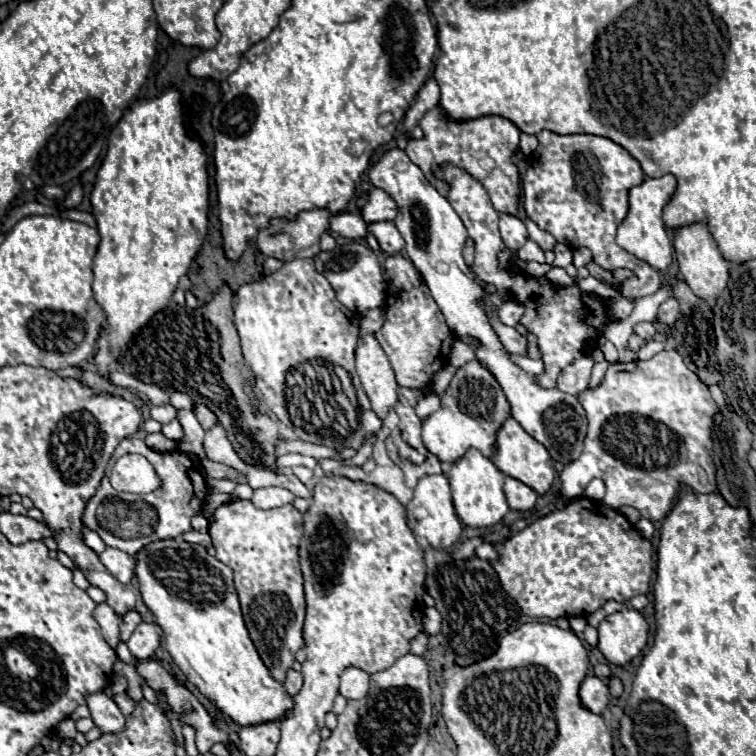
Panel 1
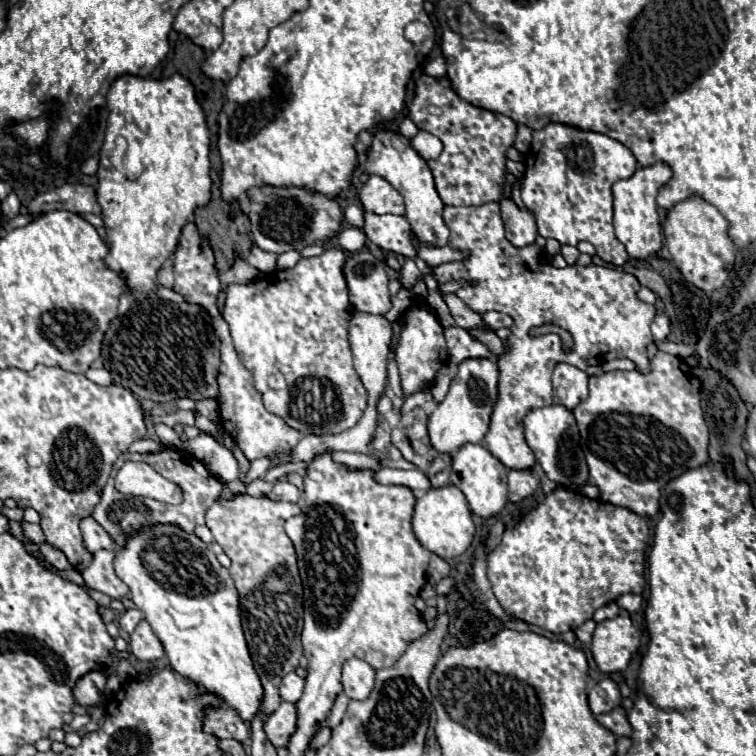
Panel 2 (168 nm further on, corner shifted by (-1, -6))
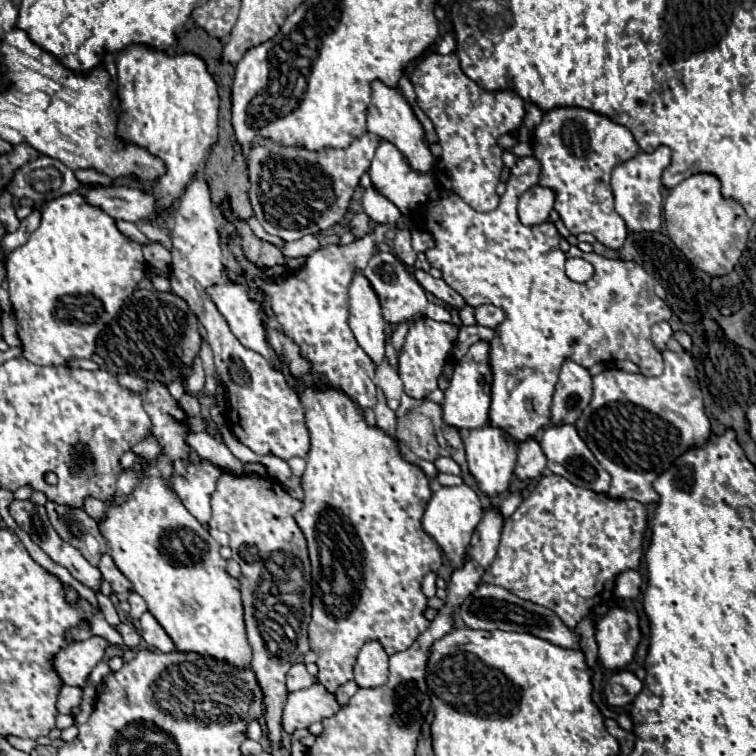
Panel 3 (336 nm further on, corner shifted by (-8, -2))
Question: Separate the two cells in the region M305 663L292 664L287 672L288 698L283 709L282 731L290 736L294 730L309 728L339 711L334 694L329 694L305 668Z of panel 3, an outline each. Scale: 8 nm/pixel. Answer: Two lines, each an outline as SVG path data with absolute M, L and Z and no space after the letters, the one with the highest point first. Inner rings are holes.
M303 662L292 664L286 677L288 693L306 689L307 687L313 686L315 683L316 678L307 672L305 666L306 664Z
M317 681L311 687L290 692L283 709L283 734L288 737L294 730L308 729L310 724L329 718L339 709L335 695L329 694Z

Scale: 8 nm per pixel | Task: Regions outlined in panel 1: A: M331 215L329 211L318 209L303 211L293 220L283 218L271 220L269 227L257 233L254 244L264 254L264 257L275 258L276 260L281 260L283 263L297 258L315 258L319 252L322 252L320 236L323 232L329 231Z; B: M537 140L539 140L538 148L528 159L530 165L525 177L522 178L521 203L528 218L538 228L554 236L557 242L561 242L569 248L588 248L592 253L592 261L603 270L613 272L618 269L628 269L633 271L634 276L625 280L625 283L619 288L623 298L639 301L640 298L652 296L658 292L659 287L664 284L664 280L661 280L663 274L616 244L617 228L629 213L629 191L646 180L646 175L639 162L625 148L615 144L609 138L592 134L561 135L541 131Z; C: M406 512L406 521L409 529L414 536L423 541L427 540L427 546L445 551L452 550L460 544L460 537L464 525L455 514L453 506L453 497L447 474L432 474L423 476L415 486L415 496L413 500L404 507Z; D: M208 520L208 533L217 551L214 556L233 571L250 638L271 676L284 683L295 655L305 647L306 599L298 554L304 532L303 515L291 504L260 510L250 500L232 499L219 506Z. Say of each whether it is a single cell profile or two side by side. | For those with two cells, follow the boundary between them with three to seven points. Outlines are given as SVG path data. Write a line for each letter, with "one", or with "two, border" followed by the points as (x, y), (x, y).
A: one
B: one
C: one
D: one

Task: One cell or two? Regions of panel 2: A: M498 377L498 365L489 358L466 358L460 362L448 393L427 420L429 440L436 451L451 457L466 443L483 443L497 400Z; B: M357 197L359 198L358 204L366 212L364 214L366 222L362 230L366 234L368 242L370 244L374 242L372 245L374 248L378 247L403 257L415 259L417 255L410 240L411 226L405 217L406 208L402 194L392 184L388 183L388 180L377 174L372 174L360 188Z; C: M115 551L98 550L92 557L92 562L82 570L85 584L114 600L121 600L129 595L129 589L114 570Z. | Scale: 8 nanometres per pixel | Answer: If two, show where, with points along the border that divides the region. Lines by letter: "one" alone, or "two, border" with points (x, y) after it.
A: one
B: two, border (365, 211), (394, 213), (404, 216)
C: one

